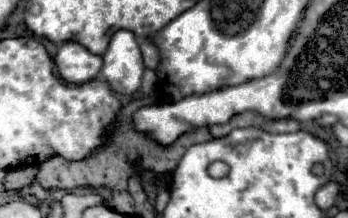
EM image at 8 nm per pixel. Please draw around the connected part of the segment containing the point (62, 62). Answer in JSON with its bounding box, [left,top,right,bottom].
[54,40,102,84]

